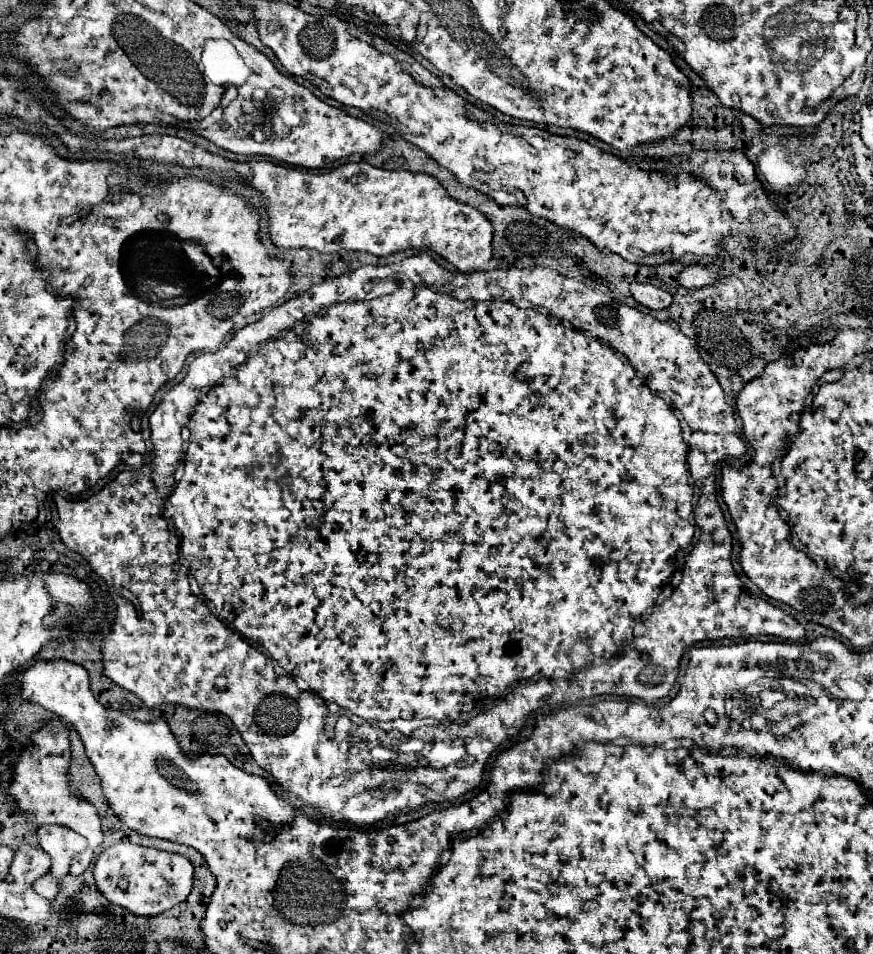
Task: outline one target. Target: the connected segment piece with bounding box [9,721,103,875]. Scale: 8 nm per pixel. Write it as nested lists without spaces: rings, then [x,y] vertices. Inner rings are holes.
[[[63,721],[47,723],[43,729],[33,733],[31,743],[23,751],[23,755],[15,761],[15,779],[9,791],[15,797],[19,811],[27,813],[33,819],[33,823],[37,825],[62,824],[87,837],[89,841],[87,849],[81,851],[73,859],[69,869],[71,875],[81,875],[93,861],[95,845],[103,843],[103,833],[101,833],[101,821],[99,821],[97,809],[91,803],[69,793],[69,785],[65,777],[69,759],[71,759],[71,747],[67,737],[67,725]]]

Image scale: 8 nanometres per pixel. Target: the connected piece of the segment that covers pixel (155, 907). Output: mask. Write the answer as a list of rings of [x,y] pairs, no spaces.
[[[119,843],[105,849],[95,863],[93,875],[99,891],[111,905],[145,917],[159,915],[185,901],[193,885],[193,865],[185,857],[133,843]]]

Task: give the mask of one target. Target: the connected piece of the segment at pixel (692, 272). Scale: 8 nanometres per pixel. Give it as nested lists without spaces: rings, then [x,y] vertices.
[[[693,265],[693,267],[685,267],[677,281],[687,289],[697,289],[697,287],[705,287],[705,285],[711,285],[713,281],[717,281],[719,273],[721,271],[715,269],[715,267]]]

